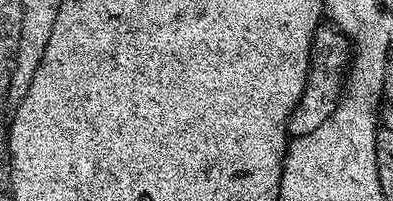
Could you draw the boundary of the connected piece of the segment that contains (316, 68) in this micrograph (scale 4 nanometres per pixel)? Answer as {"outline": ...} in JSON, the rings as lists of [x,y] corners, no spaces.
{"outline":[[[321,22],[317,26],[317,30],[313,34],[313,42],[311,43],[311,65],[307,71],[305,90],[301,94],[297,106],[291,111],[291,117],[287,123],[288,137],[294,138],[301,134],[310,134],[312,130],[317,130],[317,126],[321,126],[321,122],[325,122],[325,118],[329,118],[329,114],[333,114],[333,110],[339,105],[340,99],[345,92],[345,77],[349,72],[349,61],[352,55],[353,45],[351,41],[334,24]]]}

